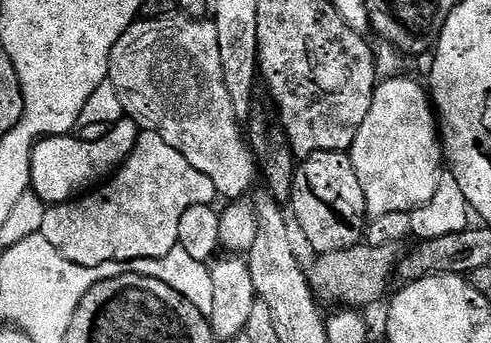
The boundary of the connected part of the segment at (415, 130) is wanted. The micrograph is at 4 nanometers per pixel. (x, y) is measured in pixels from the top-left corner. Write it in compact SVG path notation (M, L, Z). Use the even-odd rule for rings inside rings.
M387 76L376 85L369 116L365 116L365 124L361 124L349 151L353 172L357 172L357 180L361 180L361 192L365 192L365 208L371 218L386 216L389 212L410 214L418 206L433 200L439 177L445 173L439 123L428 91L424 87L422 90L413 79L403 77Z

